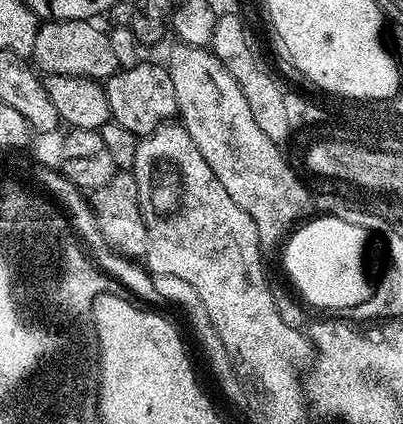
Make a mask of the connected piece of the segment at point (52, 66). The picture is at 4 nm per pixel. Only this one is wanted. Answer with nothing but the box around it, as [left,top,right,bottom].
[31,18,119,81]

